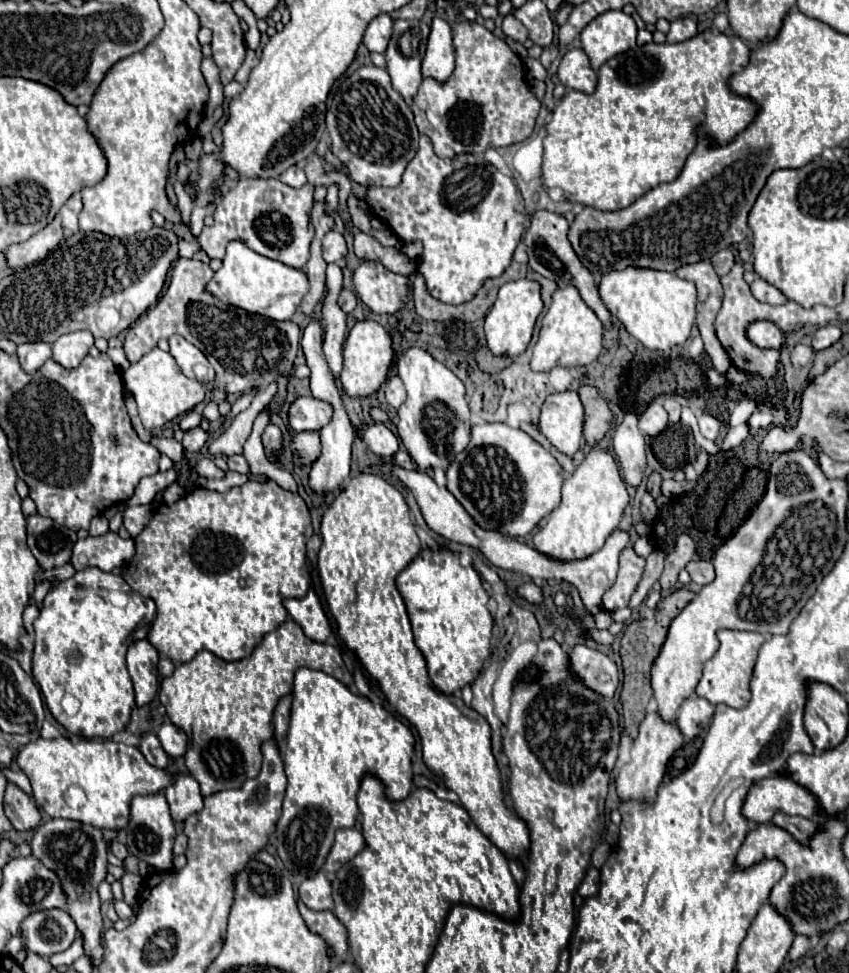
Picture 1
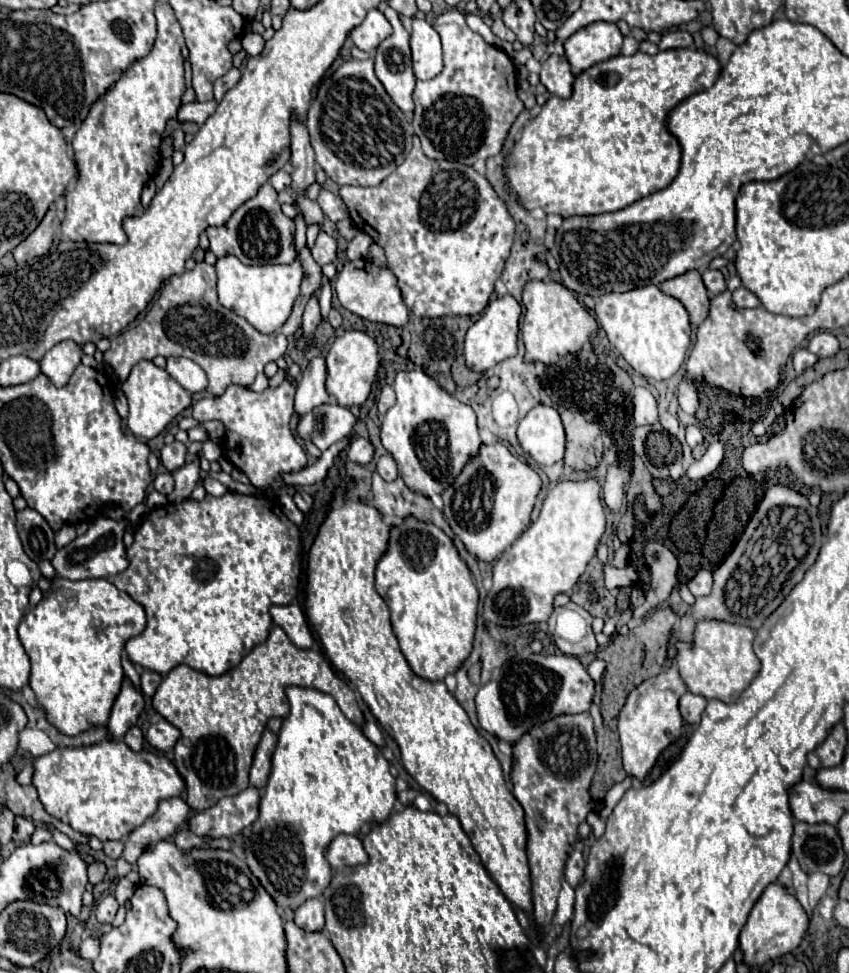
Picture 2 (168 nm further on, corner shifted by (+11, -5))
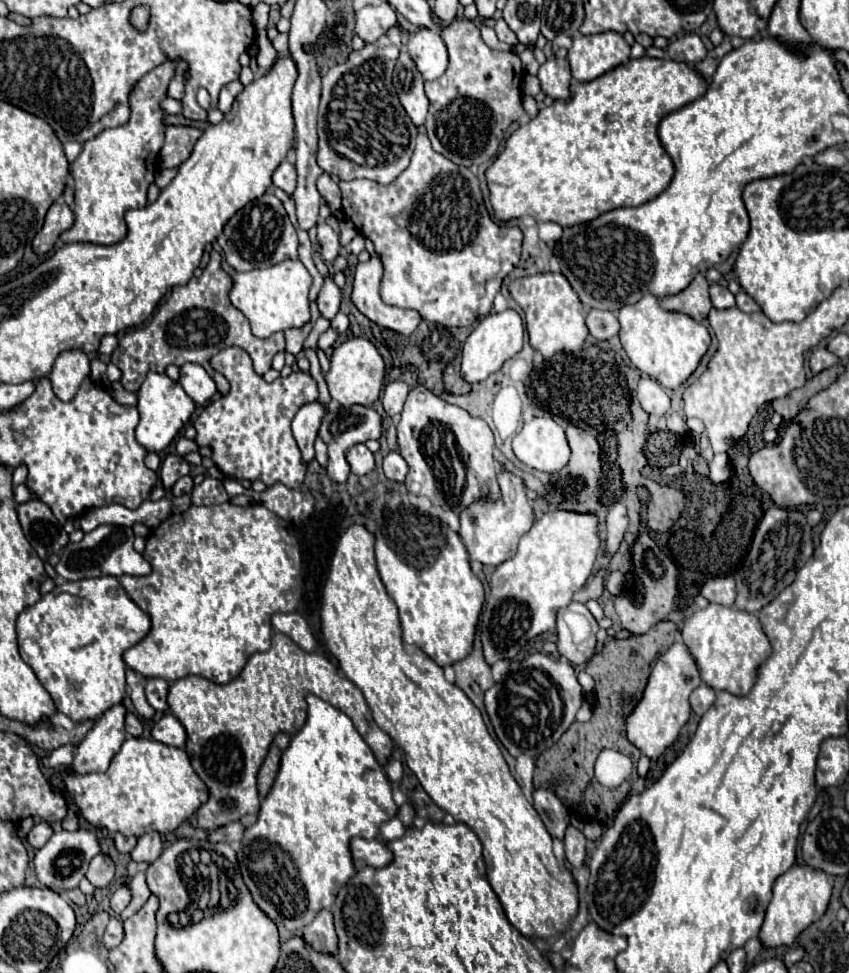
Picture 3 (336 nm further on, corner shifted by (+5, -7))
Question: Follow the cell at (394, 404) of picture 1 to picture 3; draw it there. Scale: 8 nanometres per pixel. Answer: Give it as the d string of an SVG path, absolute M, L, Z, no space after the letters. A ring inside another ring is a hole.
M389 382L383 390L383 408L387 412L387 416L395 418L401 410L403 410L403 404L405 404L405 398L409 394L409 386L403 384L403 382Z

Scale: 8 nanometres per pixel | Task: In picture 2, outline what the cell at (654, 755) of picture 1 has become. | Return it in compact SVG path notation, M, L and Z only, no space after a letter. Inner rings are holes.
M671 662L663 672L659 672L657 676L641 682L639 686L635 686L629 696L625 706L619 712L619 740L621 740L621 748L623 748L623 766L625 772L643 780L647 776L647 772L651 770L651 766L655 764L657 756L679 738L681 734L681 726L683 726L683 718L679 712L679 698L681 694L687 690L685 682L681 680L675 662Z

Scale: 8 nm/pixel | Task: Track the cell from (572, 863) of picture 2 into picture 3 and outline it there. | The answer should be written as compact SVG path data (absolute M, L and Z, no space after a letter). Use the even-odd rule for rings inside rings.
M569 826L567 832L565 832L565 856L567 856L567 862L573 866L573 868L581 868L585 864L585 858L587 858L587 852L585 852L585 836L583 832L579 832L577 828Z

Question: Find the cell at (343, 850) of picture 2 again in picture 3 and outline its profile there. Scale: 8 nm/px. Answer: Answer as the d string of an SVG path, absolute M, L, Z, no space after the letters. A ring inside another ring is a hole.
M353 838L351 840L351 856L355 870L361 868L383 868L393 860L393 854L385 848L381 840L365 840L365 838Z

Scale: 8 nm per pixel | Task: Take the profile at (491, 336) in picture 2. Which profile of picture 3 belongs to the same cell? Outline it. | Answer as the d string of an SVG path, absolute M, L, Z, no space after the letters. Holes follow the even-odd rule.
M515 310L505 312L493 312L485 316L479 326L469 334L465 346L463 346L463 362L461 362L461 374L467 382L477 384L485 380L489 374L497 372L503 362L513 358L523 348L523 320Z

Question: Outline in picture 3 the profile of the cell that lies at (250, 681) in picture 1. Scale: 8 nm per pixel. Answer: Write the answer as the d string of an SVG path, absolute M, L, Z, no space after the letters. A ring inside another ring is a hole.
M281 632L273 634L271 648L267 652L257 652L251 656L247 660L243 672L229 684L215 684L203 676L185 676L185 678L175 680L169 686L169 694L167 694L169 710L187 730L185 752L191 758L191 766L193 766L195 774L205 782L205 786L209 790L209 800L205 804L201 804L201 808L197 810L197 822L203 830L215 830L217 826L237 822L243 814L259 812L259 796L257 796L257 784L255 784L259 766L263 764L263 758L267 756L269 744L273 742L275 734L287 732L293 736L305 724L305 710L307 710L305 694L315 694L321 700L325 700L331 706L345 712L353 720L353 724L359 730L359 734L363 736L363 740L373 750L375 758L381 764L387 762L387 758L393 752L393 742L371 718L371 710L363 698L363 692L351 680L343 678L325 656L321 656L317 652L301 650L289 636L285 636Z

